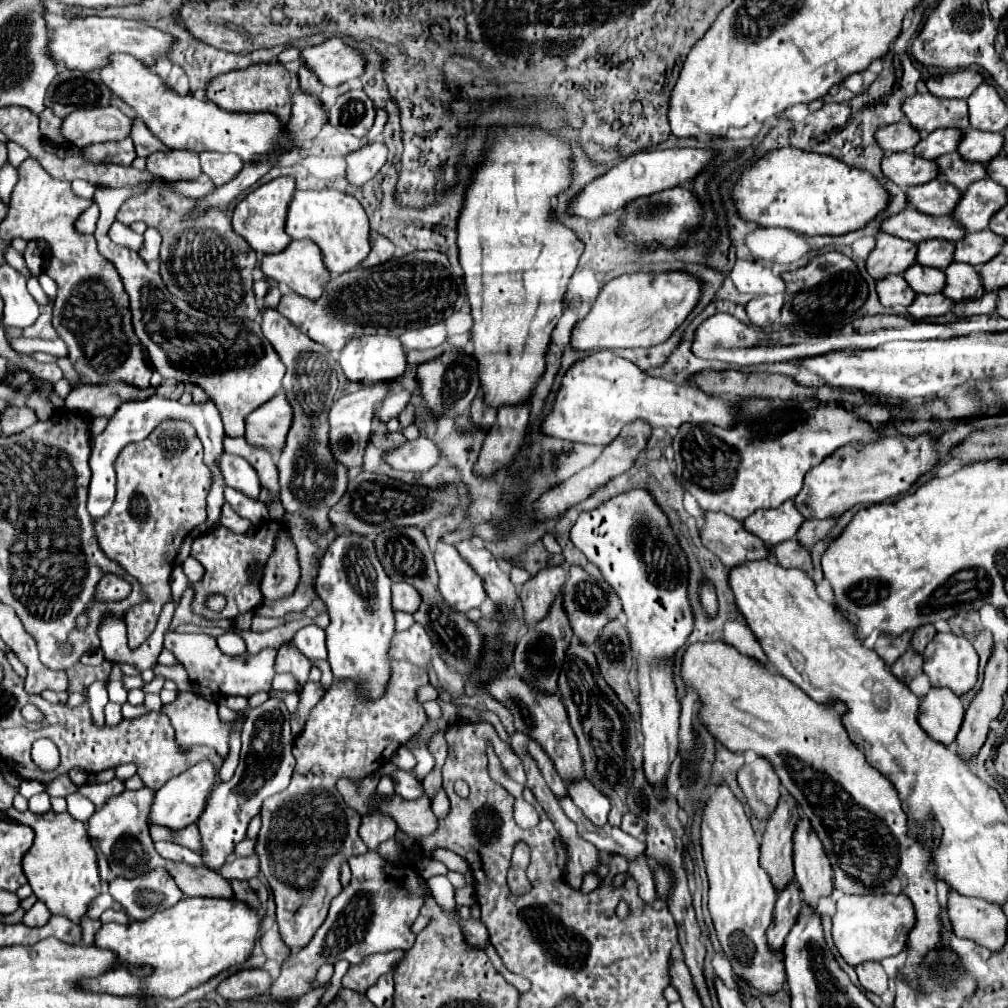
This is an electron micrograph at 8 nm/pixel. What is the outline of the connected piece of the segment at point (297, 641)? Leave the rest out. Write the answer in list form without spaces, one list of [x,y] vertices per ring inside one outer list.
[[[307,625],[292,640],[293,644],[311,661],[327,659],[327,647],[325,647],[325,631],[317,625]]]

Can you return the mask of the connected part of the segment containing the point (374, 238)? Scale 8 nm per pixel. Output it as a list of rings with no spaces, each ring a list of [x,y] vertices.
[[[371,231],[369,241],[371,241],[371,253],[361,261],[361,267],[375,267],[393,257],[395,247],[393,243],[389,243],[389,239],[383,239],[383,235]]]

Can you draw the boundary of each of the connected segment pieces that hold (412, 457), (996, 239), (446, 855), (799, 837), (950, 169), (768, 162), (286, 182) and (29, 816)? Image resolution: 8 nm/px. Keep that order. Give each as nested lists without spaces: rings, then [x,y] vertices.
[[[421,435],[415,441],[407,441],[397,451],[389,451],[389,455],[383,455],[383,459],[399,471],[423,473],[439,463],[441,453],[429,437]]]
[[[989,229],[969,233],[969,235],[965,235],[965,239],[961,239],[961,243],[955,245],[957,247],[955,261],[979,267],[979,265],[985,265],[995,255],[999,255],[1003,245],[1005,245],[1005,237],[1001,237]]]
[[[438,848],[433,852],[432,857],[444,863],[448,870],[457,871],[466,878],[470,876],[468,863],[451,850]]]
[[[803,817],[797,823],[797,831],[793,835],[793,861],[803,901],[807,907],[817,911],[819,899],[833,893],[833,871],[821,841],[817,839],[817,833]]]
[[[957,151],[949,153],[949,155],[941,155],[941,159],[937,159],[937,163],[939,163],[941,173],[947,179],[947,183],[953,183],[961,191],[965,191],[971,183],[987,177],[987,167],[983,163],[967,161]]]
[[[785,147],[767,153],[767,157],[759,159],[753,167],[749,167],[733,187],[735,207],[743,219],[753,221],[763,227],[785,227],[803,235],[835,235],[829,231],[857,231],[869,225],[879,213],[883,213],[891,195],[881,187],[881,183],[865,169],[849,167],[839,159],[819,153],[807,153],[795,147]]]
[[[279,177],[273,179],[261,187],[257,187],[253,193],[249,193],[233,211],[231,225],[237,235],[241,235],[257,253],[279,253],[289,245],[289,237],[285,233],[285,215],[291,201],[291,195],[295,191],[295,179],[293,177]]]
[[[15,807],[3,813],[7,819],[29,825],[35,831],[35,843],[23,857],[23,871],[37,899],[41,899],[53,915],[65,915],[79,923],[81,915],[87,913],[87,905],[101,893],[97,851],[89,837],[85,823],[65,813],[35,815],[31,811],[19,813]]]

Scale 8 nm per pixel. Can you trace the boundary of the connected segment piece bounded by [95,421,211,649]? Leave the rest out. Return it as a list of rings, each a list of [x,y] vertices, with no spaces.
[[[175,421],[177,427],[159,427],[155,429],[147,439],[141,443],[129,443],[123,447],[115,461],[115,473],[117,473],[117,497],[113,503],[113,511],[105,519],[95,519],[97,527],[97,539],[101,539],[101,549],[115,561],[119,561],[129,575],[133,575],[143,591],[147,593],[147,603],[133,607],[125,615],[127,623],[127,637],[129,637],[129,649],[137,649],[153,631],[159,619],[159,613],[163,607],[173,601],[169,577],[173,569],[173,561],[177,557],[179,545],[183,539],[191,533],[193,527],[205,521],[205,497],[211,487],[211,471],[203,463],[203,445],[197,437],[197,431],[191,423]]]

